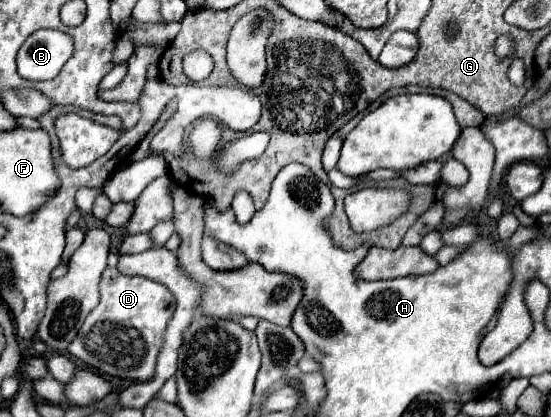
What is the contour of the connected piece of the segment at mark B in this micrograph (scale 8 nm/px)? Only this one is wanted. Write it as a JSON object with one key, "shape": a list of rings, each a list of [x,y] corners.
{"shape":[[[38,30],[20,46],[18,74],[26,80],[52,80],[72,56],[72,38],[58,30]]]}

